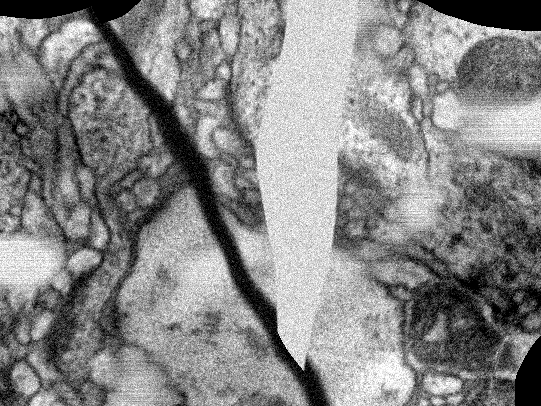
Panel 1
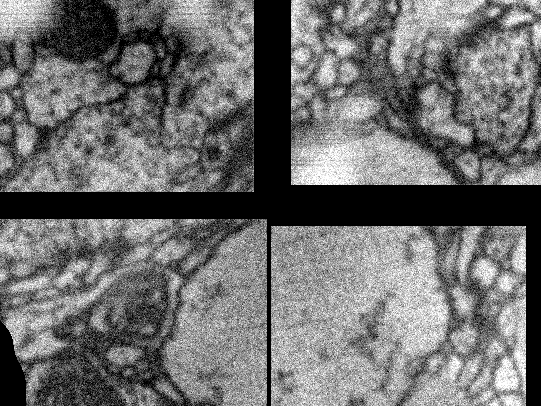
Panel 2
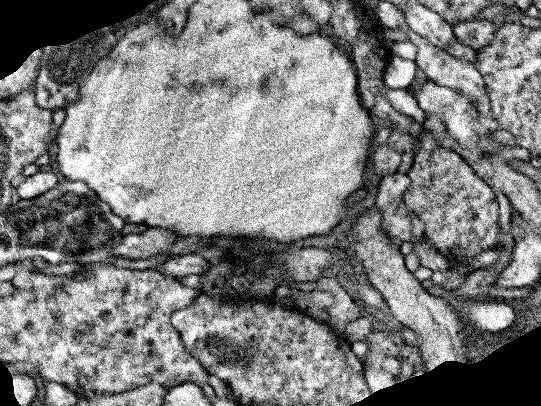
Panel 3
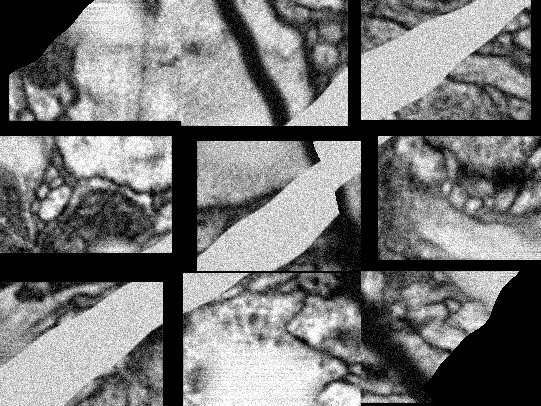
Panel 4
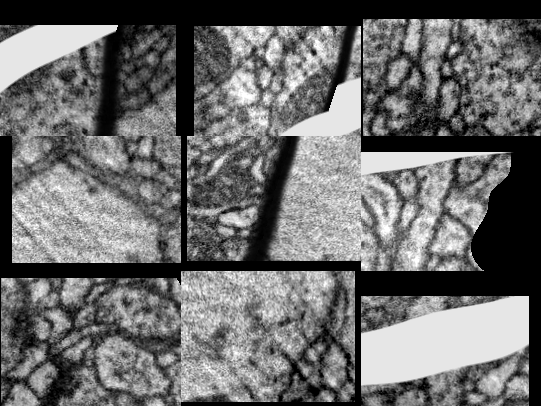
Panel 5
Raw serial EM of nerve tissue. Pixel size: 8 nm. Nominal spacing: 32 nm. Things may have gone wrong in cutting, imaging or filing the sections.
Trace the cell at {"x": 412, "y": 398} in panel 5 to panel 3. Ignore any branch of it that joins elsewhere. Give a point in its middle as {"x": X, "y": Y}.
{"x": 371, "y": 296}

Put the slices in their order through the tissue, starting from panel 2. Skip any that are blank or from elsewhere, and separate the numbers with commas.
2, 4, 3, 1, 5

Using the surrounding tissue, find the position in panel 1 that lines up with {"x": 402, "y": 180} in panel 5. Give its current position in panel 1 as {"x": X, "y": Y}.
{"x": 39, "y": 31}

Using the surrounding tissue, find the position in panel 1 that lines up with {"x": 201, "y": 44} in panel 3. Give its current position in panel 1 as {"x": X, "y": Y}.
{"x": 255, "y": 389}

